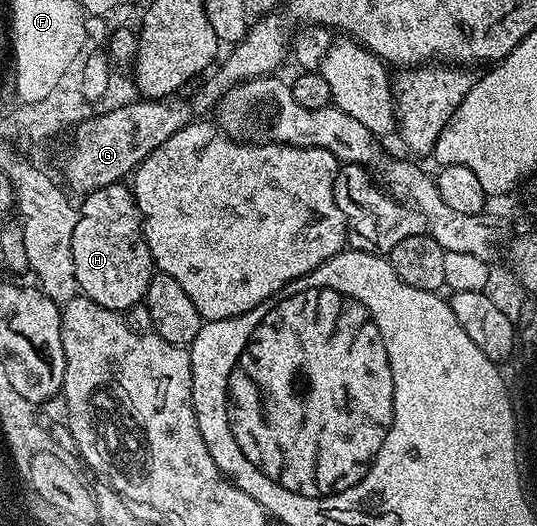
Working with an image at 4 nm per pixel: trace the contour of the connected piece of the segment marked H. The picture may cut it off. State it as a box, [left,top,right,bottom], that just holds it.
[71,183,155,311]

